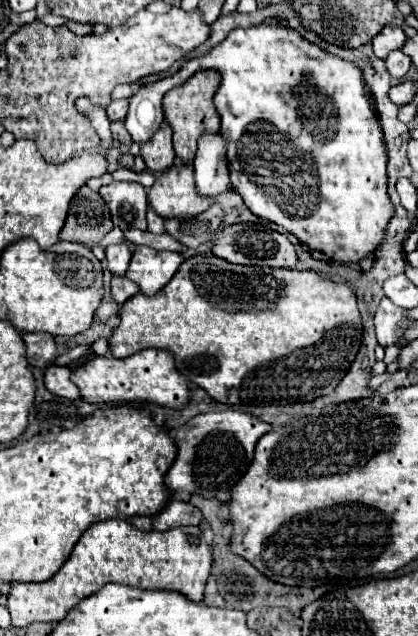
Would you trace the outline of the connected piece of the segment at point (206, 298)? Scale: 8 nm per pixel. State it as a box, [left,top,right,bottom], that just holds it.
[110,254,362,406]

